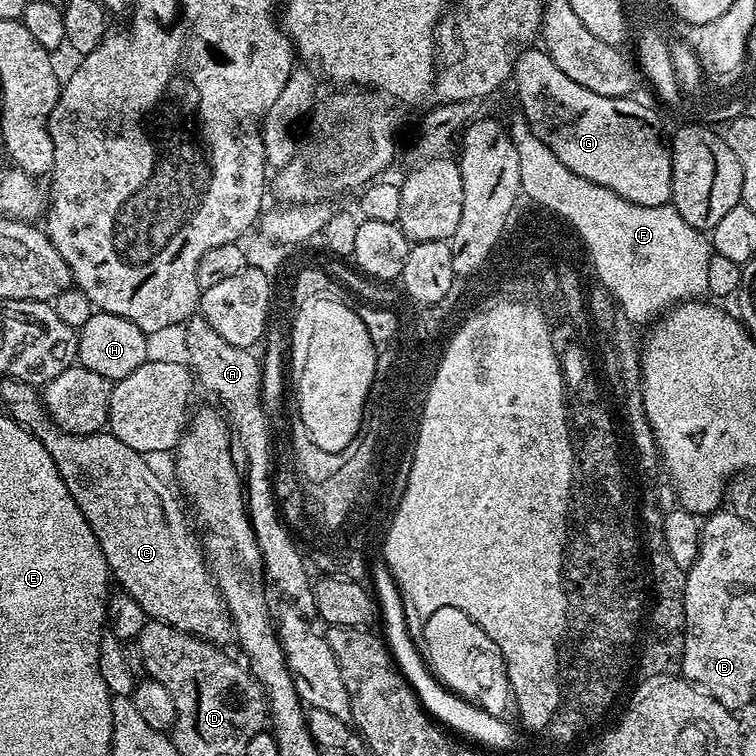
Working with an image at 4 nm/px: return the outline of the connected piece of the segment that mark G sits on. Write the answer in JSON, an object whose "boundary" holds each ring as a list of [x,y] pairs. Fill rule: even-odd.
{"boundary":[[[537,48],[523,49],[517,57],[513,68],[512,86],[516,88],[516,94],[522,108],[521,115],[526,121],[529,131],[532,132],[538,141],[542,141],[546,147],[555,154],[564,166],[572,173],[578,174],[580,177],[586,178],[595,184],[601,185],[603,188],[610,189],[611,192],[618,193],[620,197],[626,198],[638,205],[654,206],[667,204],[672,197],[672,161],[671,153],[667,145],[662,144],[660,138],[660,120],[657,114],[648,106],[636,101],[633,97],[610,97],[606,95],[595,94],[594,91],[586,89],[584,86],[579,86],[578,82],[574,82],[572,78],[566,76],[555,66],[553,59],[550,58],[543,49]]]}

